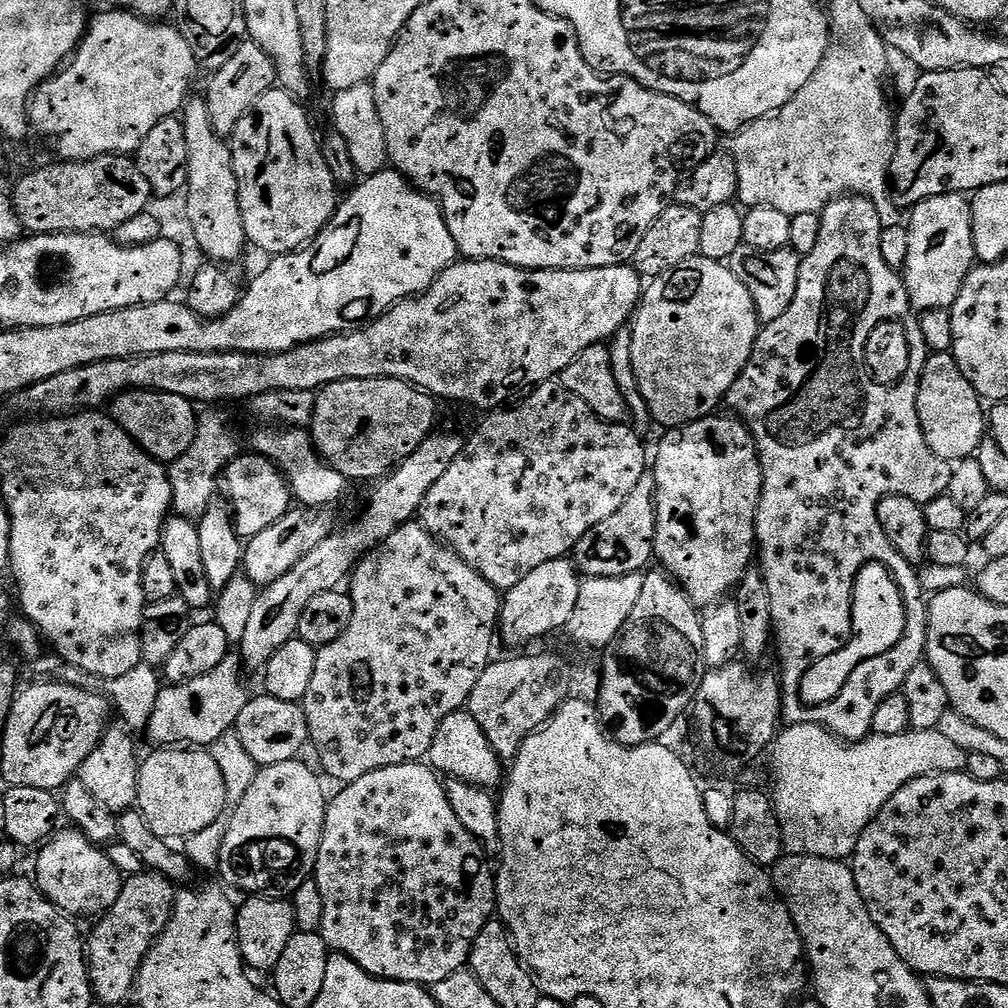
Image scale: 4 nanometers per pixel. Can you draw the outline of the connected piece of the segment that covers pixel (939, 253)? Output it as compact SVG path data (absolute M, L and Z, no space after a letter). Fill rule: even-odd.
M958 192L935 196L917 204L909 216L912 217L906 220L906 227L910 234L910 254L906 254L902 279L911 307L951 309L977 263L969 197Z

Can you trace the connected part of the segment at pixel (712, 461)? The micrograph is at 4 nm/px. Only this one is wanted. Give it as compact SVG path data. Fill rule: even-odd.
M713 414L704 417L703 420L695 420L689 424L685 424L683 428L670 428L663 434L660 445L656 448L656 456L654 452L654 475L656 478L656 539L654 541L654 556L657 561L661 560L665 564L667 575L671 576L683 591L688 593L693 604L700 606L705 602L712 602L729 588L735 589L740 581L744 579L745 572L749 571L751 562L754 560L754 545L756 544L756 507L760 501L762 494L762 482L764 481L764 471L760 469L760 461L757 453L754 451L753 445L749 443L752 440L752 431L748 429L747 424L735 415L720 416L721 414Z

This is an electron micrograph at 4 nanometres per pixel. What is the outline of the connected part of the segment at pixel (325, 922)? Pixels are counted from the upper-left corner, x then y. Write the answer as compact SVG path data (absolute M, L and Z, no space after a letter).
M427 763L399 764L362 774L352 784L343 785L336 797L327 801L324 809L324 833L318 846L318 858L314 879L322 894L324 917L320 923L322 935L333 953L348 956L362 970L380 980L397 980L407 984L431 986L450 978L450 974L461 971L469 963L474 938L493 919L496 912L496 877L493 865L484 861L484 848L472 837L472 832L463 823L461 816L454 814L454 806L448 797L448 788L440 785L441 777Z

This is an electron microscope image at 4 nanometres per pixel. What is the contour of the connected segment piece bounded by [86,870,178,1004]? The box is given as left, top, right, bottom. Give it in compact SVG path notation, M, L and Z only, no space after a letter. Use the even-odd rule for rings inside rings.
M137 872L125 879L122 894L118 894L112 909L95 921L96 929L86 940L86 959L92 990L99 1003L101 1000L104 1004L120 1004L133 995L136 975L148 949L172 918L177 891L177 885L160 872Z

